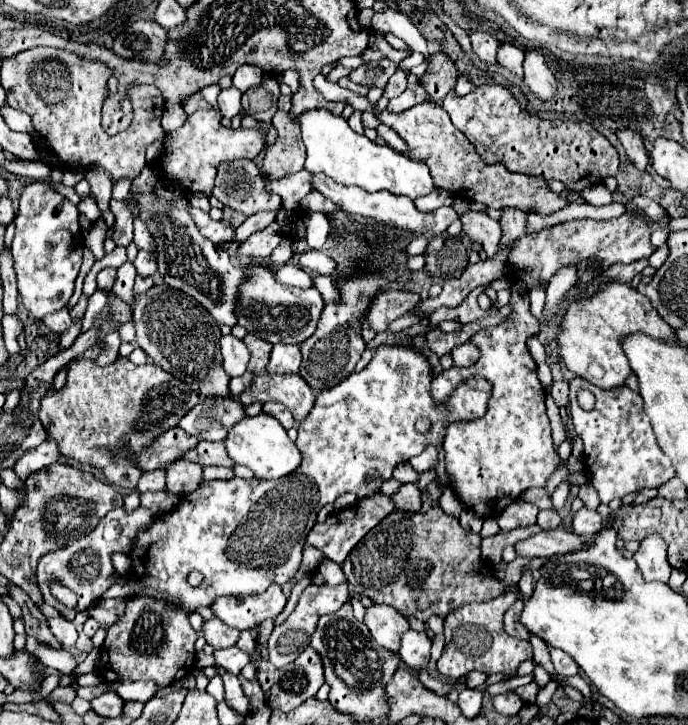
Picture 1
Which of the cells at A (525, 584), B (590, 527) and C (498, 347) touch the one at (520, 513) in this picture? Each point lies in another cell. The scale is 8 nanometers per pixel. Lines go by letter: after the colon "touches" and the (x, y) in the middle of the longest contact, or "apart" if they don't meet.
A: apart
B: apart
C: touches (508, 506)

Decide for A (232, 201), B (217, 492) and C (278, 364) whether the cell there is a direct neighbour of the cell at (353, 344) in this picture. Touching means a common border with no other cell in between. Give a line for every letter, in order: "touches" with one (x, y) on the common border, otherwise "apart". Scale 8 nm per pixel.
A: apart
B: touches (335, 384)
C: touches (300, 361)

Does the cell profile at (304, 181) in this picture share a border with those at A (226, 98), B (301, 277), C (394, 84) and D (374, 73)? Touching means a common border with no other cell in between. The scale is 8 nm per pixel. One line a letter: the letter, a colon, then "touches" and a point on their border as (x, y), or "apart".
A: apart
B: apart
C: apart
D: apart

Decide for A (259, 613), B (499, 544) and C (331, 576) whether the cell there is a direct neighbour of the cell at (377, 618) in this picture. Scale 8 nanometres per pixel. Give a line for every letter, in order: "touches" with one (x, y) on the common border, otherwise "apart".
A: apart
B: apart
C: apart

